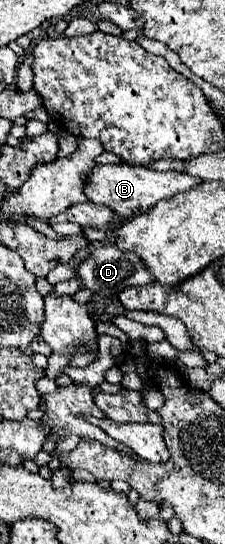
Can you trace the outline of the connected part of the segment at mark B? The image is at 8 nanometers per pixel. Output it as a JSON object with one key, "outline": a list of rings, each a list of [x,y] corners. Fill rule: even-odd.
{"outline":[[[127,163],[97,165],[97,167],[93,167],[93,171],[87,177],[85,195],[93,203],[107,205],[119,217],[135,217],[135,215],[155,207],[161,199],[171,199],[173,195],[189,191],[199,183],[201,183],[199,179],[195,179],[187,173],[179,173],[179,171],[159,173],[159,171],[153,171],[147,167],[135,167],[135,165],[127,165]]]}

